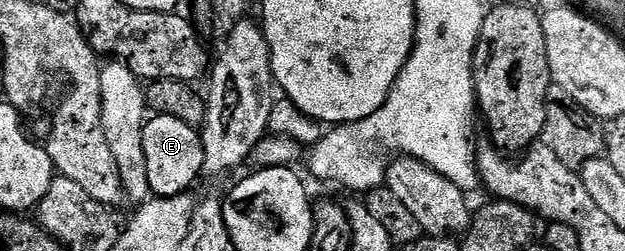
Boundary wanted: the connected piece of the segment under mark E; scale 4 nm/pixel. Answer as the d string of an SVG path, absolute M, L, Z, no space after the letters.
M153 114L149 118L148 122L144 125L144 148L146 149L146 173L150 177L150 189L152 190L152 195L156 197L167 197L170 195L182 195L189 190L188 186L195 181L196 178L201 178L204 169L204 141L201 132L195 127L191 127L189 123L186 123L174 117L173 115L158 115Z

